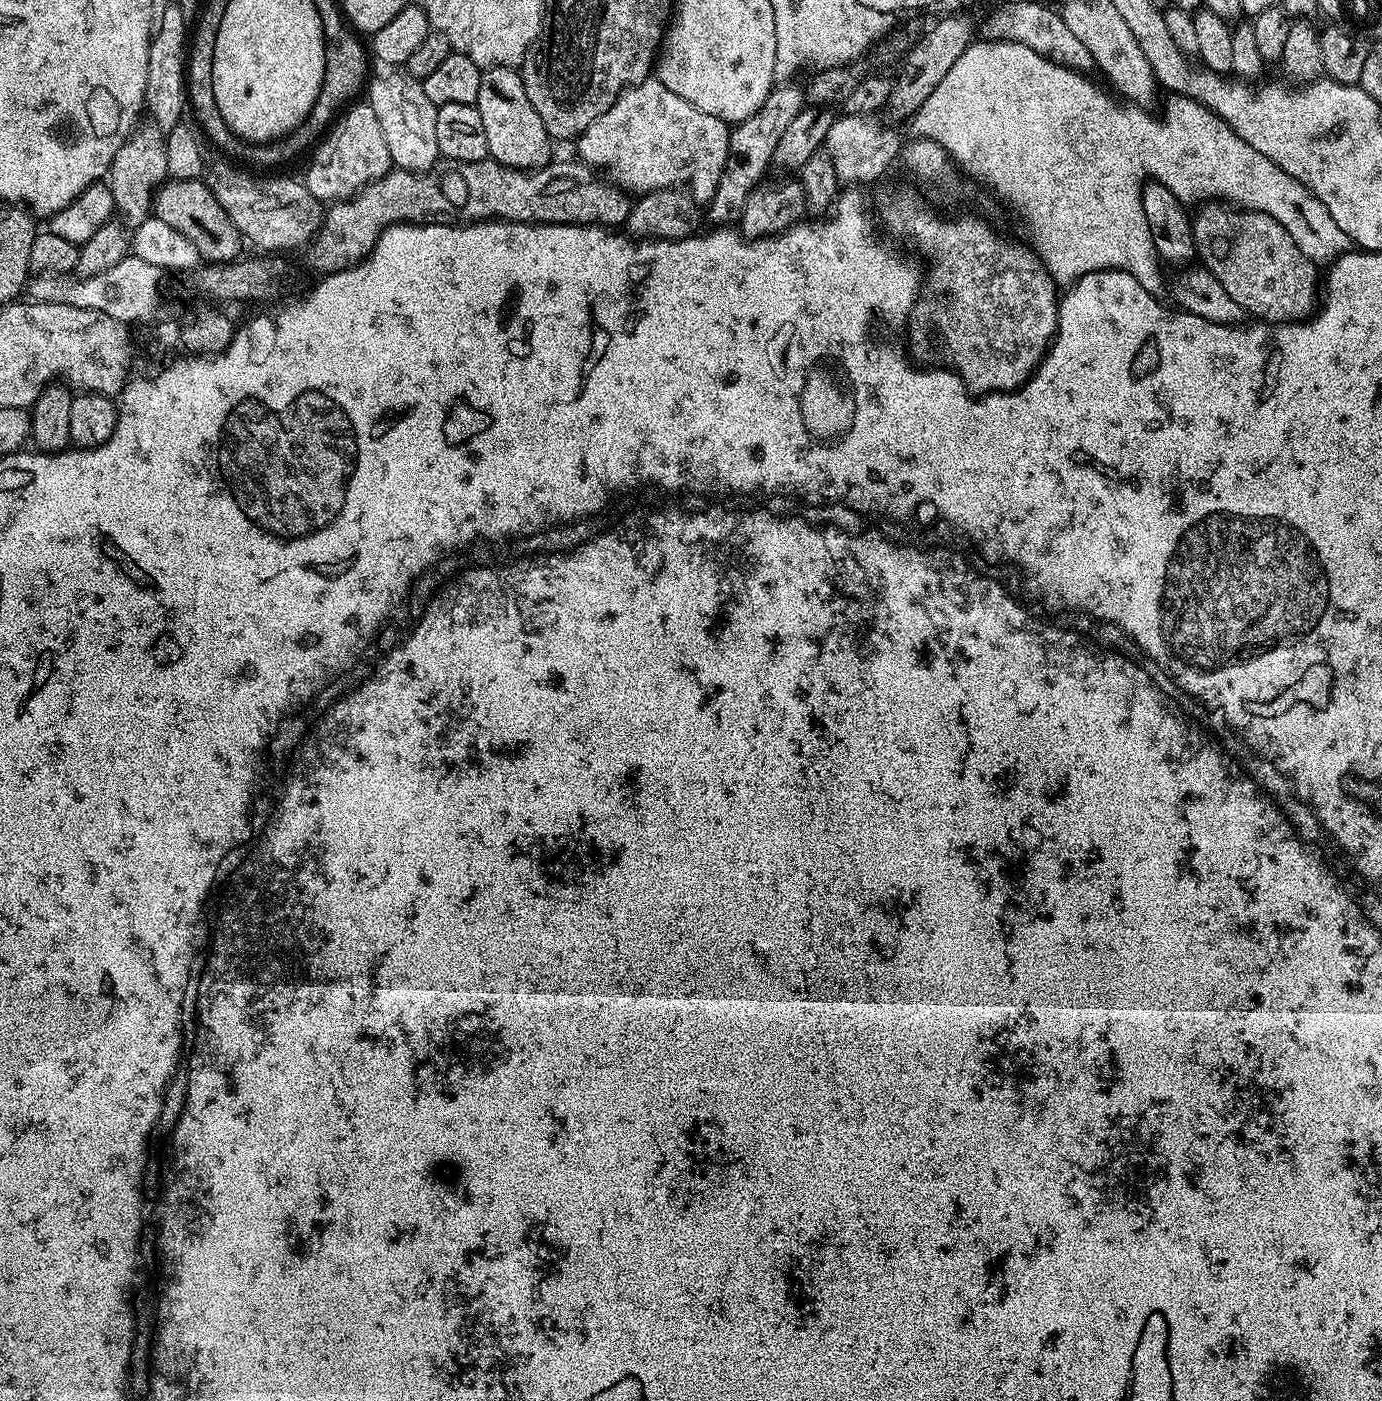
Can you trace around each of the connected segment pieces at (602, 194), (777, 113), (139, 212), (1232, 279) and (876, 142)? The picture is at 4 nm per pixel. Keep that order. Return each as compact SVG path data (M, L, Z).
M491 158L465 164L437 162L425 172L407 172L393 167L382 178L370 182L355 196L335 201L323 213L316 235L303 249L304 260L316 274L340 272L354 264L367 261L378 238L392 224L475 224L481 220L506 220L510 224L599 224L620 226L625 223L634 200L619 184L599 180L593 169L583 162L563 164L553 159L543 168L525 170L511 168Z
M784 82L773 87L772 93L762 102L762 106L750 118L739 121L731 129L728 137L728 157L722 170L722 178L718 178L716 196L706 208L706 220L712 226L732 226L742 218L742 210L746 210L746 198L765 179L773 165L774 150L786 131L786 126L794 120L806 106L806 92L803 87L795 88L795 83Z
M137 123L126 138L126 142L122 142L118 154L114 154L114 162L108 167L106 182L110 186L110 194L114 194L116 212L129 229L138 227L153 215L153 196L160 185L169 179L165 135L157 124Z
M1208 202L1200 210L1192 220L1199 263L1210 274L1214 274L1214 278L1218 278L1218 286L1222 286L1222 290L1226 290L1226 294L1230 294L1230 298L1234 298L1234 302L1238 302L1238 306L1242 306L1249 317L1287 324L1307 321L1313 315L1318 304L1317 261L1306 258L1306 254L1298 250L1294 238L1290 238L1280 223L1265 212L1249 212L1247 208L1229 206L1224 202Z
M837 115L830 134L826 134L824 148L834 162L834 174L844 186L864 186L876 180L892 163L897 163L902 152L902 139L888 124L876 116Z

